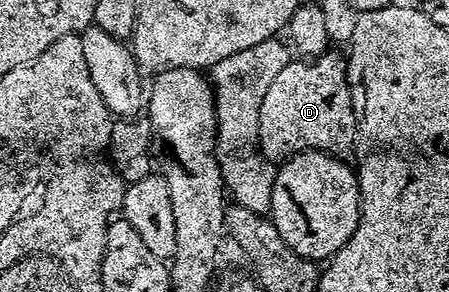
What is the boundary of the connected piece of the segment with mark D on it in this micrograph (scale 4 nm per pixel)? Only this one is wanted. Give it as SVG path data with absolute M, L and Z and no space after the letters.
M327 49L309 61L291 61L280 69L272 85L268 85L268 93L264 93L264 101L260 101L258 114L258 149L265 159L285 161L301 151L322 151L335 157L355 154L358 116L350 96L350 87L346 84L346 60L334 51L337 50Z

